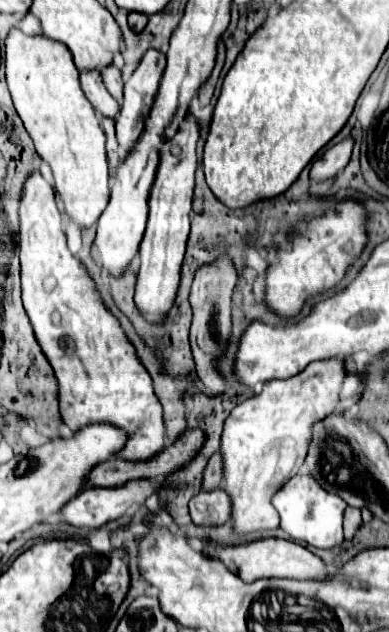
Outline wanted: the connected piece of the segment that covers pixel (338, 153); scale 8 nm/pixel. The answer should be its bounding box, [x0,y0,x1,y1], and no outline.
[311,137,355,181]

